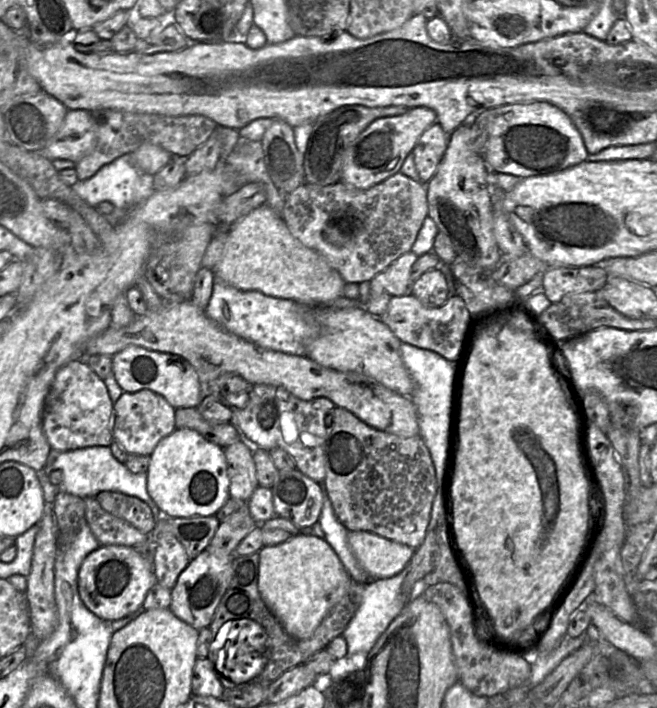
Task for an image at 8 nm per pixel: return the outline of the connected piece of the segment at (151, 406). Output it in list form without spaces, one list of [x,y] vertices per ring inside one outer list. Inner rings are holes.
[[[149,390],[123,392],[113,403],[112,436],[128,455],[150,456],[156,445],[175,429],[175,409],[159,394]]]

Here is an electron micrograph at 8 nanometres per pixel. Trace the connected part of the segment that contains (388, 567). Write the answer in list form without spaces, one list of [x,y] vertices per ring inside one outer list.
[[[349,531],[348,541],[358,563],[373,579],[391,578],[399,574],[416,550],[366,531]]]

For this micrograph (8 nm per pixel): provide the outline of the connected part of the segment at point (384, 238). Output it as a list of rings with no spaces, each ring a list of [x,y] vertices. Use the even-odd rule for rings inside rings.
[[[348,105],[319,117],[312,125],[304,154],[304,184],[284,201],[281,217],[290,233],[304,246],[320,254],[339,272],[345,283],[370,282],[393,261],[410,251],[428,215],[426,185],[400,172],[366,189],[341,181],[343,154],[359,134],[376,119],[401,115],[408,110],[404,106]],[[341,218],[355,220],[357,230],[348,244],[337,247],[324,240],[323,230],[330,221]]]

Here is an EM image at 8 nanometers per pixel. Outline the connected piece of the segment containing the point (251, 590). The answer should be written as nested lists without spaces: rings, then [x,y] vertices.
[[[259,553],[232,555],[230,583],[216,609],[210,630],[213,642],[208,658],[213,663],[219,680],[225,689],[248,683],[270,684],[286,671],[304,664],[314,654],[343,632],[353,618],[359,603],[354,606],[338,601],[324,617],[311,637],[298,640],[290,636],[271,613],[258,589]]]

